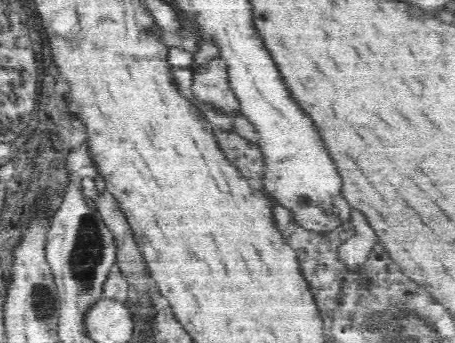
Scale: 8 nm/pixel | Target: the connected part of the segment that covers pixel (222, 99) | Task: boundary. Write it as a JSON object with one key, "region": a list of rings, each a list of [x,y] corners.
{"region":[[[221,57],[205,60],[192,72],[192,96],[215,104],[227,114],[239,108],[227,84],[226,66]]]}

